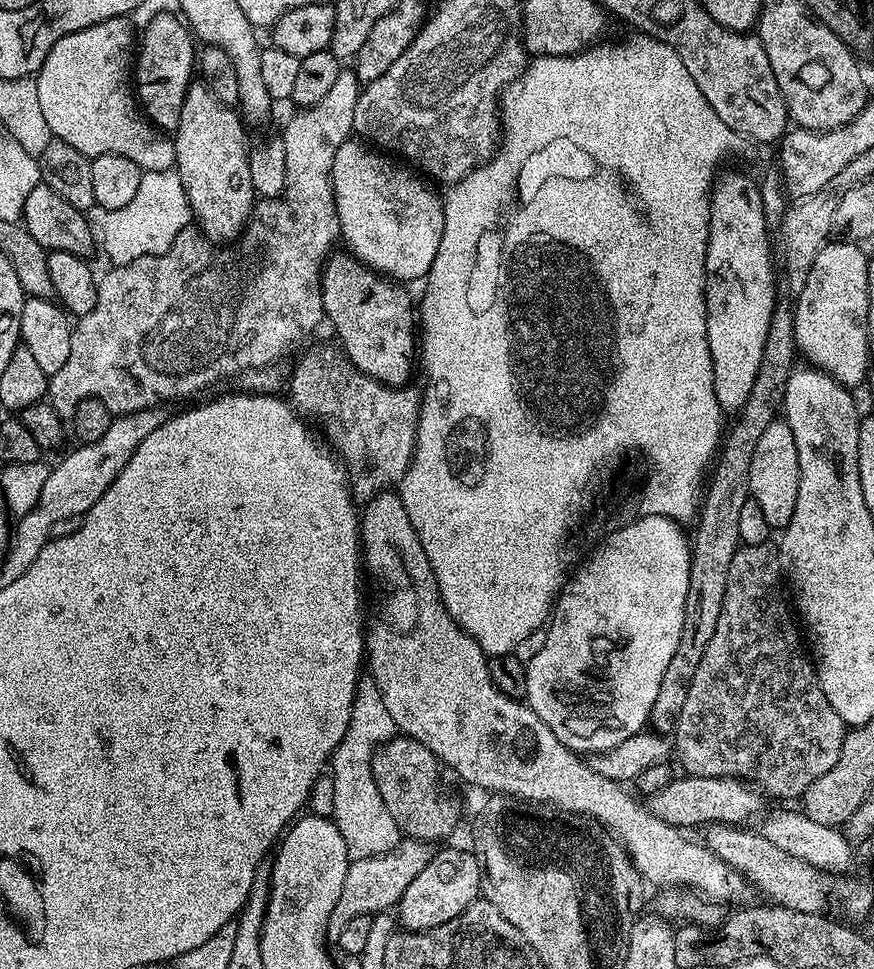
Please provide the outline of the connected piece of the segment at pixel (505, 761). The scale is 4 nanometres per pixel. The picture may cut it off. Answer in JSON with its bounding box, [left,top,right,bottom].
[360,490,746,900]

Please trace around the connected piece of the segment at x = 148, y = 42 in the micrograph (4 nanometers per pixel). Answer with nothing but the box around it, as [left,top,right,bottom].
[134,12,198,130]

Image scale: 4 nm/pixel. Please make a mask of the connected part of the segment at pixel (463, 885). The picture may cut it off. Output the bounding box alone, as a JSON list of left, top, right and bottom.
[398,848,482,932]

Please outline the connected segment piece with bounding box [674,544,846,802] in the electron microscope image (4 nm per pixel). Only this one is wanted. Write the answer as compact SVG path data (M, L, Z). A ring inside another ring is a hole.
M745 544L730 562L718 626L714 626L714 635L710 637L710 646L706 646L706 654L702 654L702 662L698 662L682 714L678 714L674 756L680 759L684 767L681 769L687 775L742 780L769 797L777 796L780 799L777 801L792 802L795 796L796 799L803 797L814 778L822 778L822 774L838 762L846 725L838 718L838 710L826 702L826 694L822 694L793 609L780 593L780 557L770 549L768 544Z

